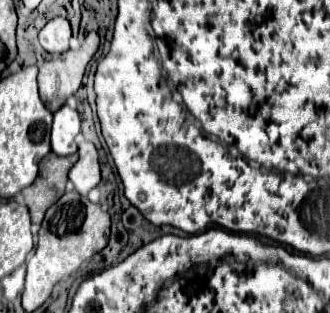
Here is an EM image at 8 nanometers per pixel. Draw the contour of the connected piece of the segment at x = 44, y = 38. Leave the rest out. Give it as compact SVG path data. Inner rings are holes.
M57 16L51 18L39 32L39 42L41 46L51 52L51 54L61 54L69 48L69 38L71 38L71 24L67 18Z

